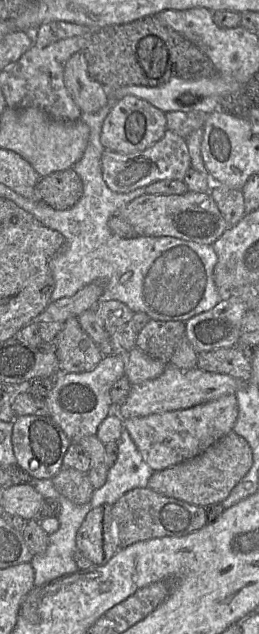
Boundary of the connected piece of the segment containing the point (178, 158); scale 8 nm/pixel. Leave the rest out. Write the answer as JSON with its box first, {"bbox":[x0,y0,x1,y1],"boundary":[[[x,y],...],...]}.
{"bbox":[101,129,191,193],"boundary":[[[169,129],[159,141],[142,151],[120,153],[104,150],[101,155],[103,179],[117,193],[129,193],[160,180],[184,180],[190,168],[191,158],[185,139]]]}

